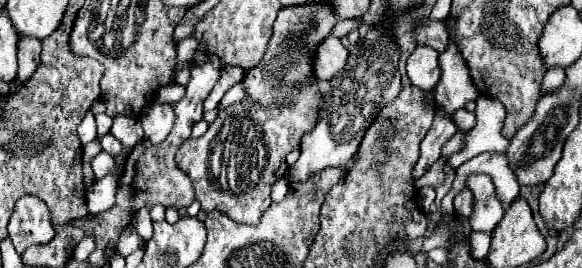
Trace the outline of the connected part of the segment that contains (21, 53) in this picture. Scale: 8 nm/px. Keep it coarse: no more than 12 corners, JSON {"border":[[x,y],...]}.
{"border":[[17,41],[17,79],[27,81],[39,67],[41,41]]}

